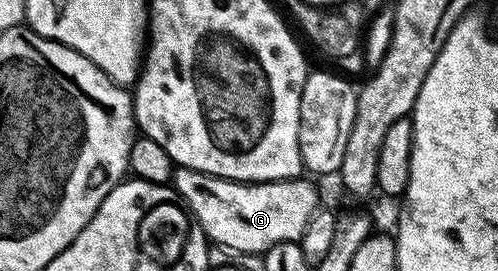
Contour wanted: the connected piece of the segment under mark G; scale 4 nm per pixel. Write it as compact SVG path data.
M177 168L171 184L192 219L200 224L213 244L240 252L264 254L276 244L300 241L303 230L307 230L307 222L319 211L317 188L305 179L247 184L208 176L190 168Z

